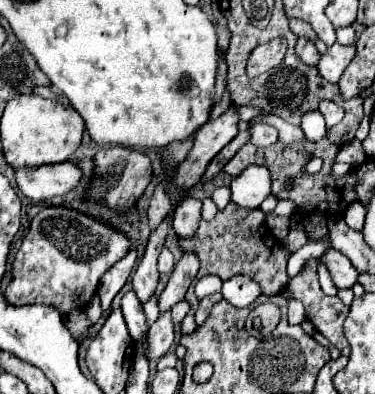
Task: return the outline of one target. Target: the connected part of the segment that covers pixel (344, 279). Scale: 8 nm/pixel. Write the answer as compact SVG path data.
M326 251L324 253L324 263L328 265L328 271L332 275L332 281L336 289L352 289L354 283L358 281L358 271L352 267L350 259L344 257L340 251Z

